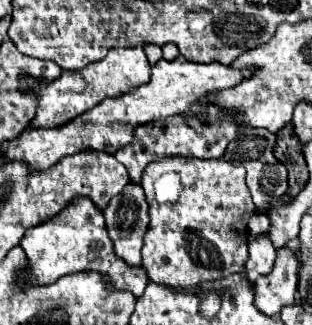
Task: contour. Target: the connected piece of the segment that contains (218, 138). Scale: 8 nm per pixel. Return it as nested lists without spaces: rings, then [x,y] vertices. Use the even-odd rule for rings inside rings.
[[[208,111],[208,117],[214,117],[212,123],[202,123],[200,119],[192,117],[186,119],[182,115],[176,115],[172,119],[160,119],[160,123],[138,127],[134,133],[134,141],[120,151],[116,151],[116,159],[128,169],[128,177],[132,183],[140,183],[140,177],[148,163],[160,159],[160,157],[196,157],[196,159],[218,159],[224,155],[226,145],[234,139],[240,127],[232,127],[224,115],[216,115],[216,111]]]

